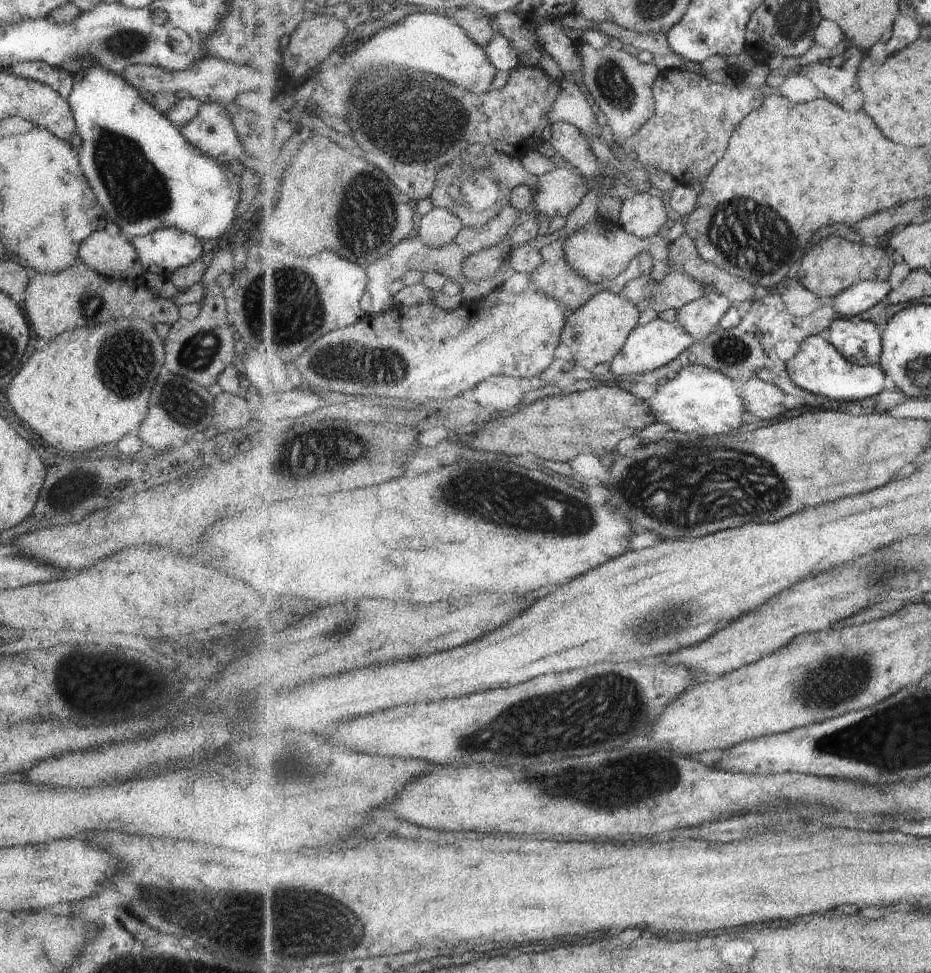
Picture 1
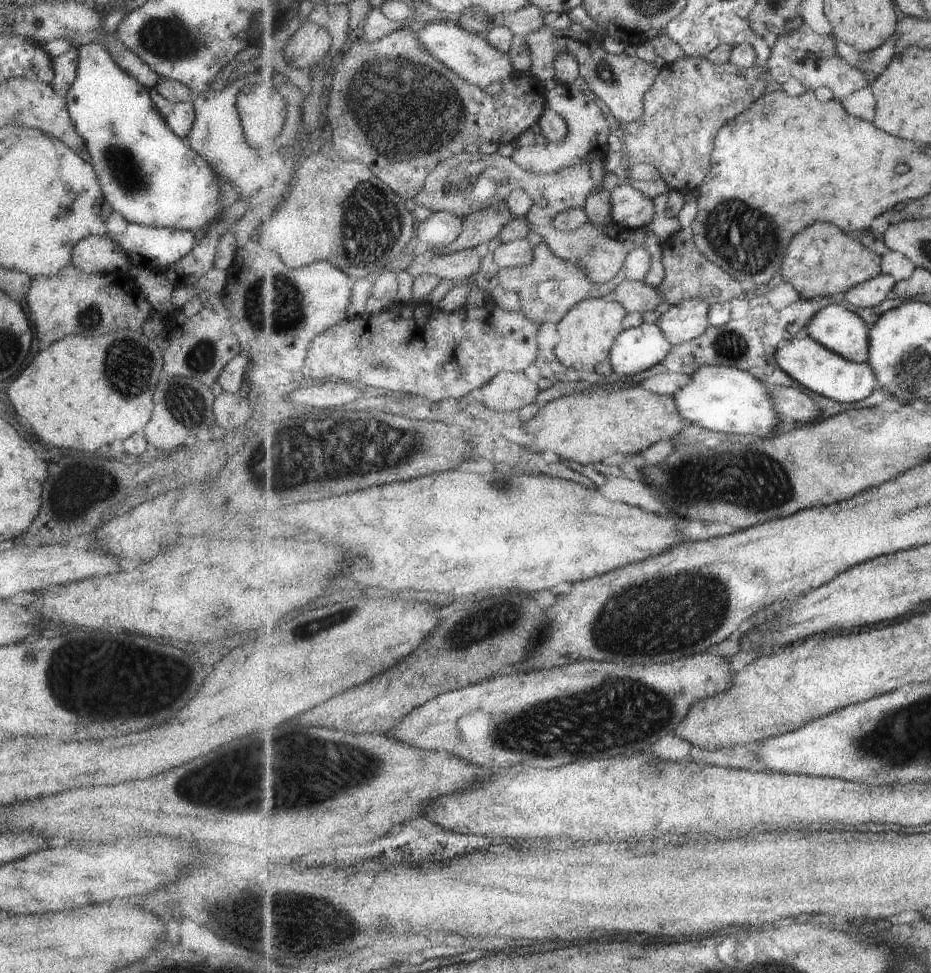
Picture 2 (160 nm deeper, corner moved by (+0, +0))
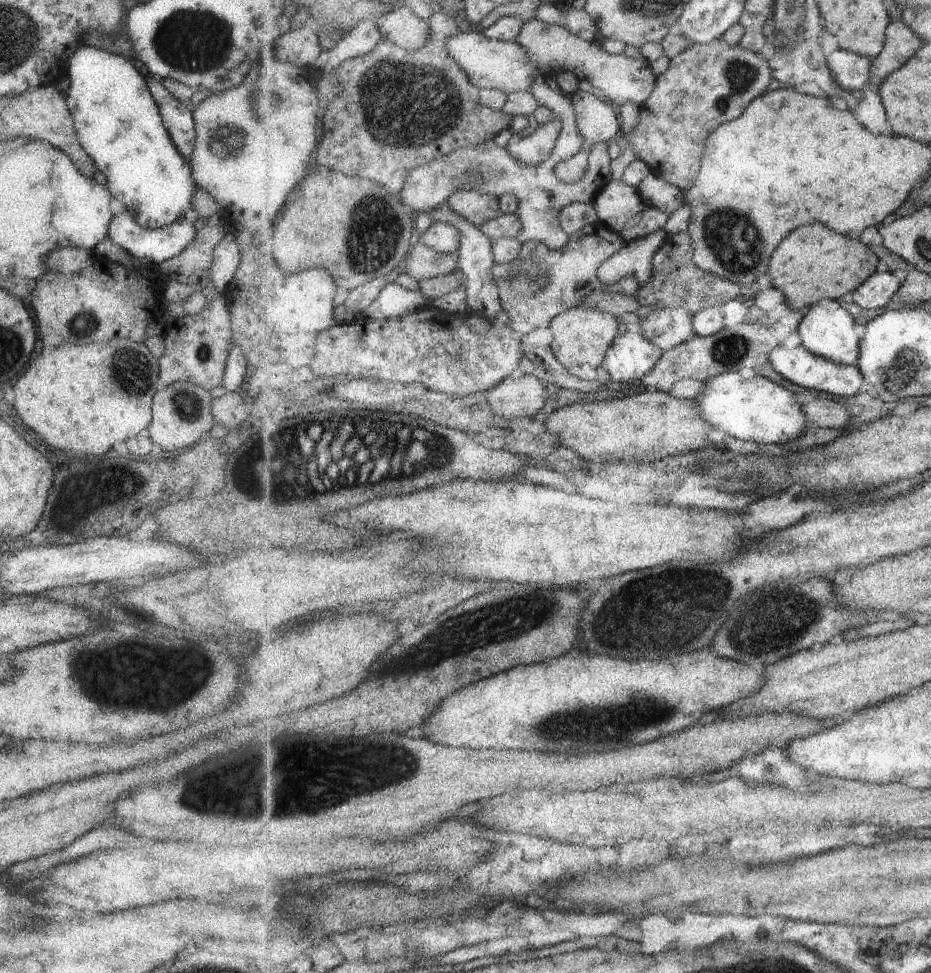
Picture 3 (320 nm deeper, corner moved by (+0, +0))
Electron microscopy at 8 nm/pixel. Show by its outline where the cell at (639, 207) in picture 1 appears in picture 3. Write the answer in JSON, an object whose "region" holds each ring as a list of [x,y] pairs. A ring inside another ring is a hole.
{"region":[[[612,180],[597,195],[593,206],[598,220],[619,234],[629,220],[638,219],[647,207],[637,188],[623,180]]]}

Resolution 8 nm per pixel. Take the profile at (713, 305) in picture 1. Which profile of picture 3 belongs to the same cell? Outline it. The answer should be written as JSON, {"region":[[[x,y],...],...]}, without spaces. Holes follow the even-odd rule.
{"region":[[[683,307],[656,309],[639,322],[640,332],[661,350],[674,349],[696,336],[693,317]]]}

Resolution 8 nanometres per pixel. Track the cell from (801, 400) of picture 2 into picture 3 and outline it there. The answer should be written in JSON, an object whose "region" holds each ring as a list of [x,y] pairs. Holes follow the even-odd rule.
{"region":[[[817,395],[815,400],[800,405],[808,422],[821,428],[849,428],[847,422],[853,421],[849,409],[831,396]]]}

